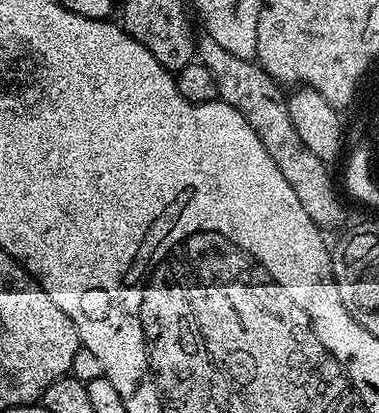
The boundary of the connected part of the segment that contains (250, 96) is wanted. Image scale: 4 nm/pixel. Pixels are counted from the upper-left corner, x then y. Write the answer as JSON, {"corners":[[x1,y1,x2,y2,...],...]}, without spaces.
{"corners":[[208,35,197,38,196,57,215,76,219,98,229,105,235,105,240,115,248,119,252,131,260,135,260,143,264,143,268,155,272,155,276,167,280,167,284,179,288,179,288,183,296,191,296,199,300,199,304,211,308,211,308,215,319,230,327,231,326,229,332,228,333,225,340,224,342,201,338,198,339,186,334,186,334,181,326,170,329,169,327,162,312,155,312,151,304,147,300,135,296,135,296,127,292,127,292,115,286,106,287,98,278,82,273,81,262,70,257,60,240,59,240,55,232,55,232,51,224,51,224,47,220,47,220,43,216,43,216,39]]}

